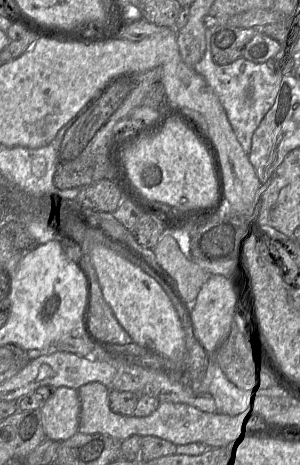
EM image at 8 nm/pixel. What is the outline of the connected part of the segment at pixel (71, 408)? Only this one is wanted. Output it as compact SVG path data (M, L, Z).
M58 387L41 405L45 437L55 442L64 441L76 432L80 419L80 399L76 389Z

